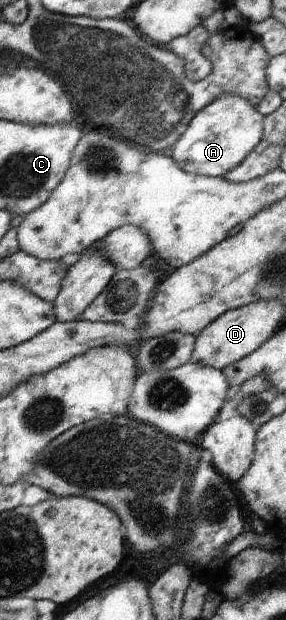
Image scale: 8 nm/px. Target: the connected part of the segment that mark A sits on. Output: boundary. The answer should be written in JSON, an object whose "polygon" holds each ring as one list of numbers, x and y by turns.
{"polygon":[[221,95,194,114,185,133,177,138,168,154,175,160,177,167,193,175,224,175,237,167,261,141,263,118,256,106,239,95]]}

